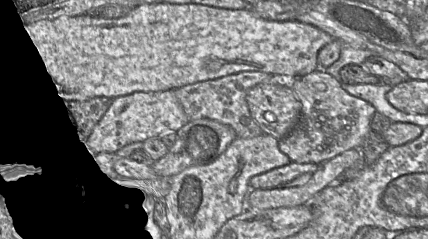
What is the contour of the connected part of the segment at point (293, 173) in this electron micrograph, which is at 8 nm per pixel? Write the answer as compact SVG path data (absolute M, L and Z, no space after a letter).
M317 164L288 165L272 169L250 179L250 189L273 189L299 185L299 181L310 178L318 170Z

